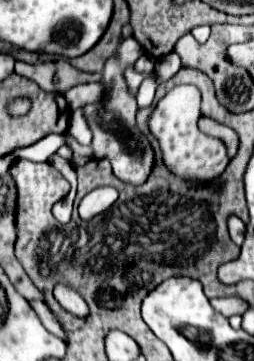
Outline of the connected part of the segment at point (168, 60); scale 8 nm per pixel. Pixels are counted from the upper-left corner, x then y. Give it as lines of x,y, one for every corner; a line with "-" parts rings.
172,51
172,53
168,53
168,55
164,55
162,59
160,59
160,63
156,63
156,67
154,67
154,71
162,77
162,81
168,81
172,75
176,75
178,71
182,69
182,61
180,61
180,57

